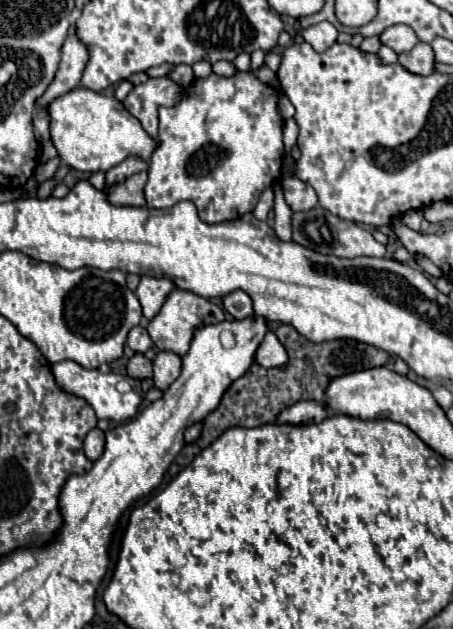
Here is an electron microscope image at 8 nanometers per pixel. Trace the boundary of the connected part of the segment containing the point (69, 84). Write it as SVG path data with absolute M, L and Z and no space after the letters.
M73 32L61 50L61 64L57 70L55 80L51 82L51 86L47 88L47 92L37 100L37 106L45 106L51 100L75 90L81 82L81 74L87 66L89 60L89 48L87 44L83 44L77 36L77 32Z

